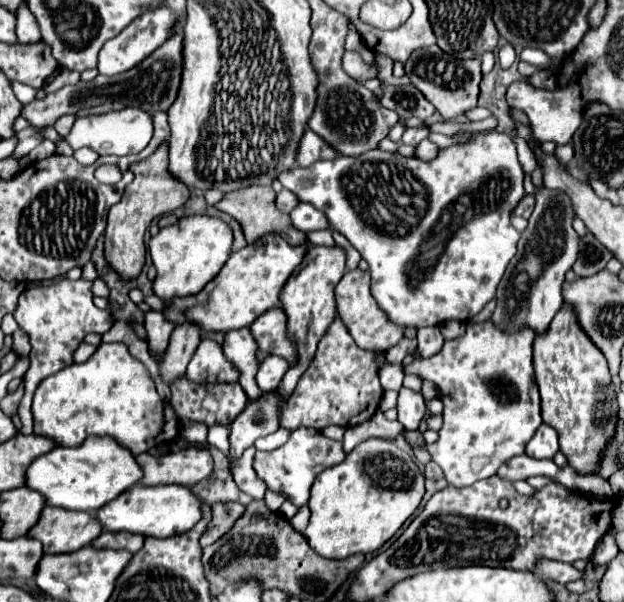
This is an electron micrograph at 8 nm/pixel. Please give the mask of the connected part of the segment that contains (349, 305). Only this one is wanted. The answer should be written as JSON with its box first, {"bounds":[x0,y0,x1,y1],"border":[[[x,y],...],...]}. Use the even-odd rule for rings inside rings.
{"bounds":[336,270,402,352],"border":[[[364,270],[346,272],[344,278],[336,286],[336,302],[338,302],[338,316],[346,324],[350,336],[362,350],[378,352],[392,348],[398,340],[402,340],[402,328],[388,322],[384,312],[374,304],[374,298],[370,294],[370,274]]]}

